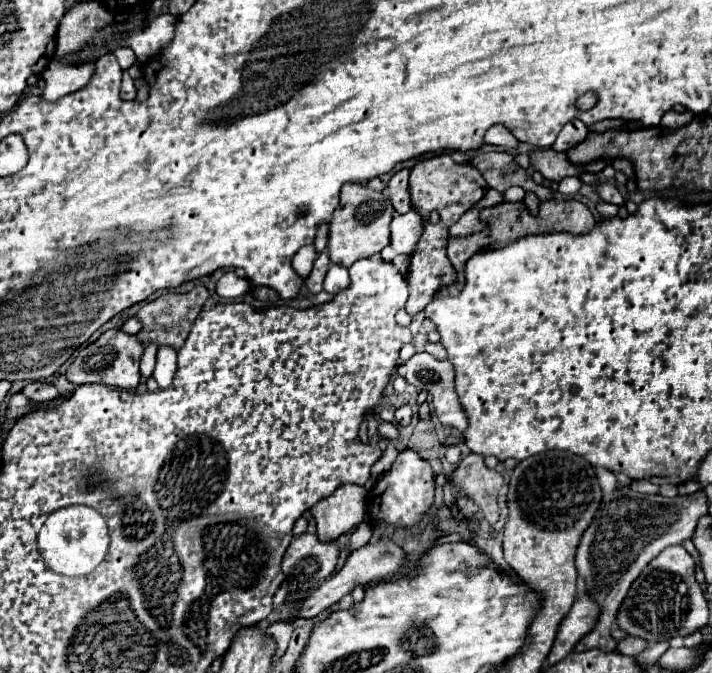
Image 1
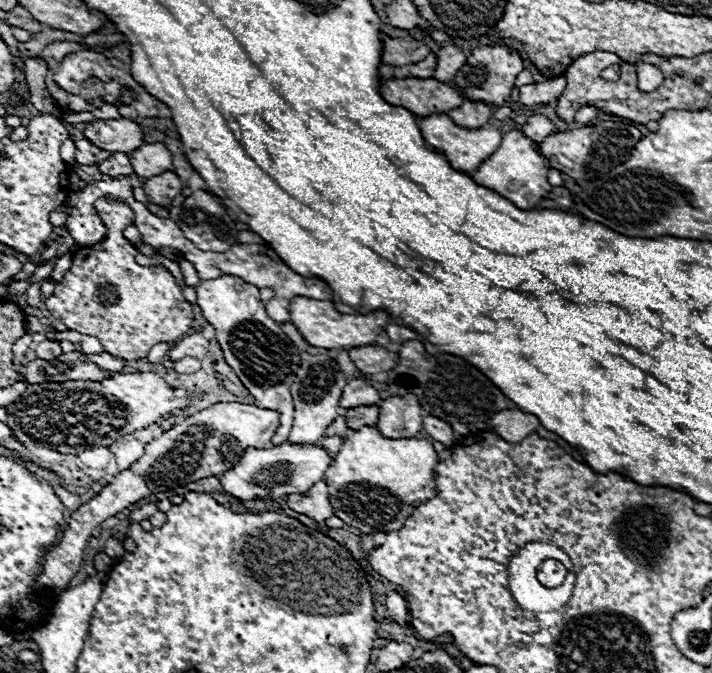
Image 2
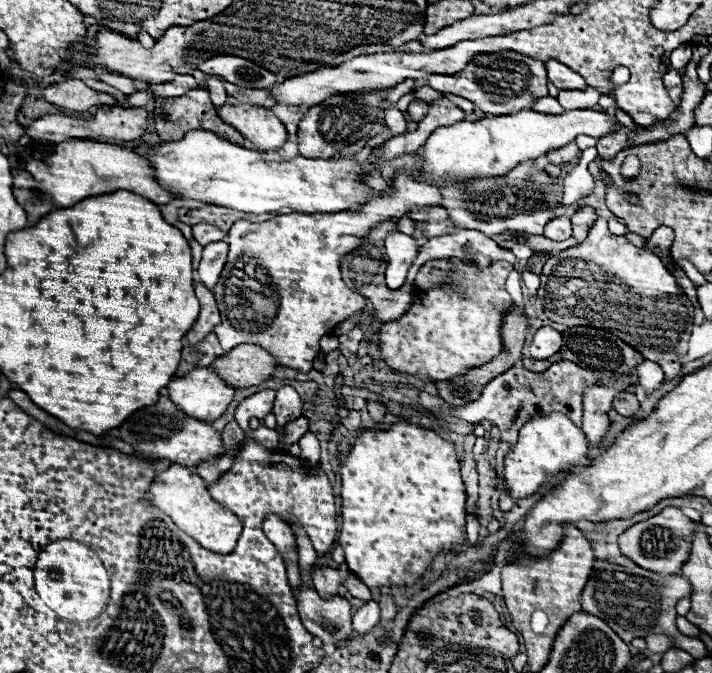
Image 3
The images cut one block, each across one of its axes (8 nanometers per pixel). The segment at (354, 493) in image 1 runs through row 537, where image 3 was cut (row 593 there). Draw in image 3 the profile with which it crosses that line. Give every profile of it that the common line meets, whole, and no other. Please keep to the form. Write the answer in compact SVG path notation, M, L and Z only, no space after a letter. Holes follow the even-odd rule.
M316 564L312 570L314 588L322 598L334 598L340 592L340 586L344 586L344 580L352 576L347 564L341 564L339 569L328 568L326 564Z

